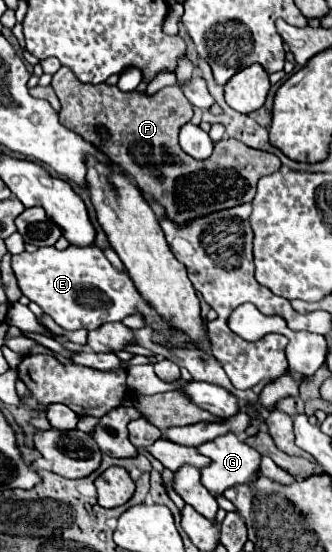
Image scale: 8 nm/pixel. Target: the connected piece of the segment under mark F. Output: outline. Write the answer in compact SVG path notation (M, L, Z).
M61 67L53 75L51 85L61 101L59 121L85 137L103 151L111 163L131 175L139 191L157 199L173 223L177 221L179 225L185 225L199 219L199 215L251 203L257 191L257 181L281 167L281 161L273 153L251 149L237 139L223 139L215 143L215 151L207 161L195 161L183 153L177 143L177 135L183 123L191 121L193 109L177 85L165 87L153 97L147 97L137 91L123 93L119 87L111 87L107 83L81 83L69 67Z

